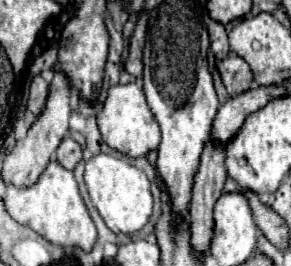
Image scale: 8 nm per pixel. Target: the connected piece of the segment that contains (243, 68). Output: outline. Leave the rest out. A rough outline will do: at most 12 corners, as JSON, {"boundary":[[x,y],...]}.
{"boundary":[[230,52],[218,62],[222,82],[232,98],[252,88],[254,74]]}

